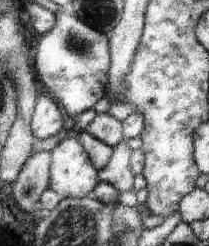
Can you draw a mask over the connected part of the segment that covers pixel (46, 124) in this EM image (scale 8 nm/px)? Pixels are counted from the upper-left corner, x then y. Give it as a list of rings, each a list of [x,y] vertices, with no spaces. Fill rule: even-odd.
[[[40,95],[33,117],[34,133],[38,141],[58,136],[58,133],[70,125],[62,106],[50,95]]]

